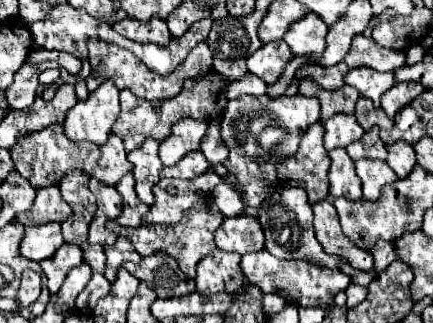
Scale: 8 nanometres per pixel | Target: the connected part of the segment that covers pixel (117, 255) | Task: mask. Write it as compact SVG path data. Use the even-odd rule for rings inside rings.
M119 237L115 245L105 247L105 255L107 255L107 269L105 269L105 279L109 279L111 283L115 281L117 269L125 263L125 261L133 261L137 263L141 257L137 251L133 251L131 241L125 237Z

